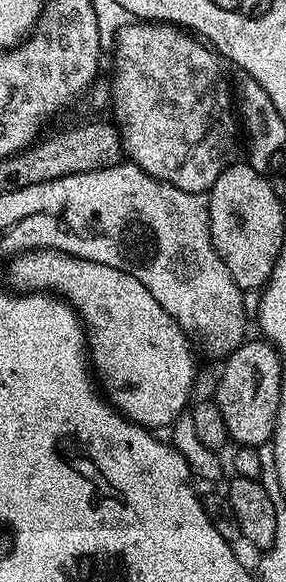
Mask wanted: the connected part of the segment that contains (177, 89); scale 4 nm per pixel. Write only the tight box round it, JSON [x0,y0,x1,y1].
[109,22,237,193]

